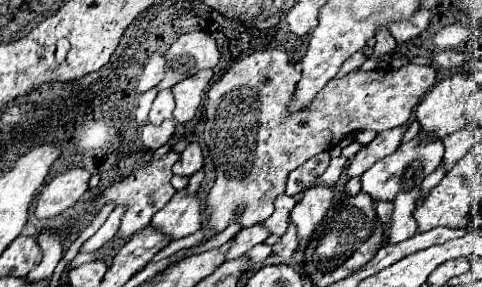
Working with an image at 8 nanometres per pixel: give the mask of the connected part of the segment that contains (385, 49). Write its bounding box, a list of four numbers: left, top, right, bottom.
[372,29,396,59]

